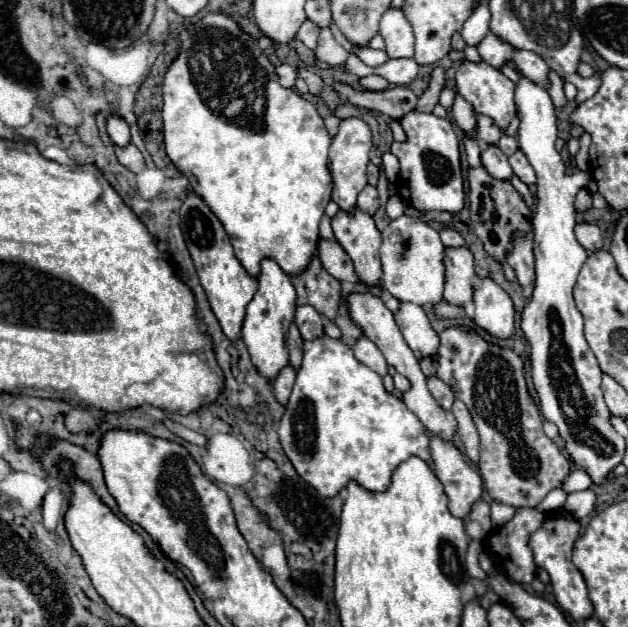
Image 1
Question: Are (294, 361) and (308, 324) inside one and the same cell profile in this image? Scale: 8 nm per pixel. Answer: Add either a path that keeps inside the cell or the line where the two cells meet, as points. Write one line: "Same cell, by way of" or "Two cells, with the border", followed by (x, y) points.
Two cells, with the border (294, 322), (295, 325), (297, 325), (297, 327), (299, 328), (299, 333), (301, 334), (301, 337), (304, 339), (304, 341)

